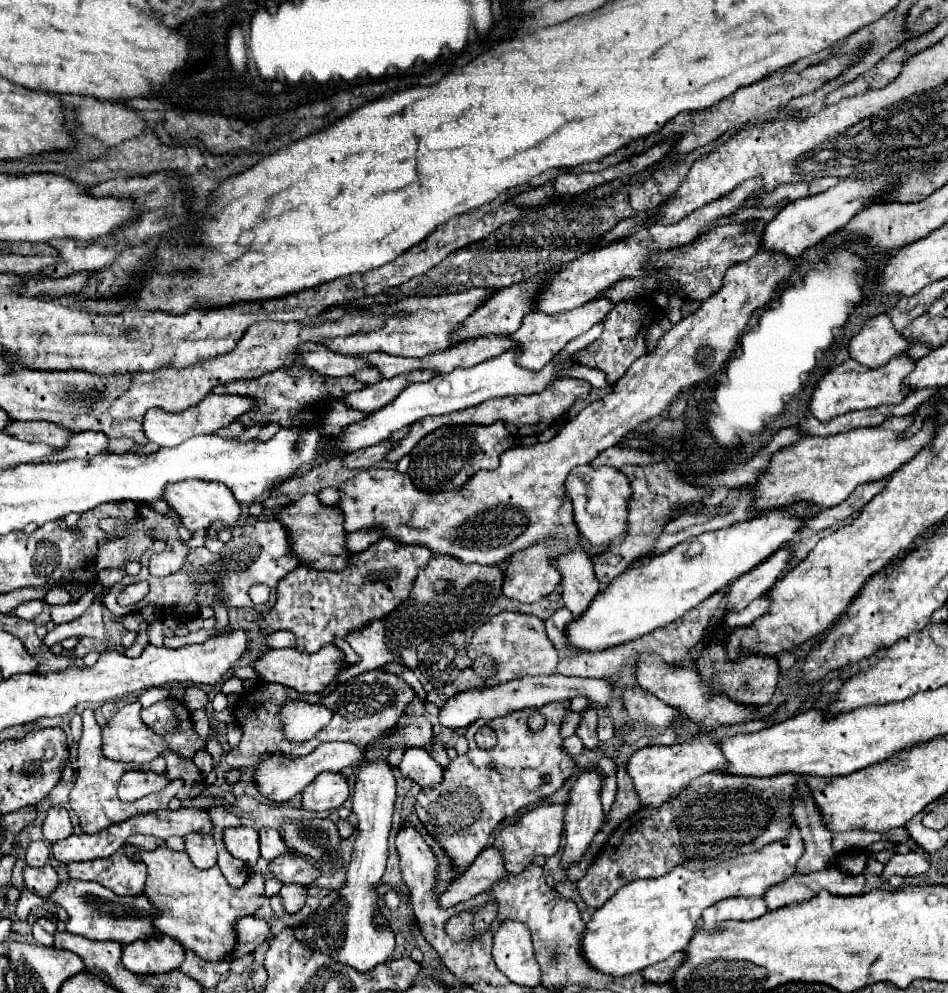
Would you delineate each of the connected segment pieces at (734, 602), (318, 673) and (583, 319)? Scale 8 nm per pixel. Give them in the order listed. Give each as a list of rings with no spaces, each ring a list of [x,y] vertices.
[[[780,548],[766,562],[762,562],[758,568],[736,578],[726,588],[726,596],[728,596],[726,610],[738,612],[738,610],[746,608],[752,600],[756,600],[764,592],[768,592],[768,586],[772,586],[788,568],[790,558],[792,558],[792,554],[786,548]]]
[[[332,644],[324,646],[316,654],[304,654],[294,648],[280,648],[280,650],[264,650],[262,656],[254,662],[254,670],[262,684],[282,684],[294,688],[296,692],[322,692],[340,670],[346,670],[348,664],[344,662],[344,652]]]
[[[606,298],[600,300],[592,300],[576,310],[568,310],[568,312],[560,312],[560,314],[544,314],[544,312],[532,312],[524,316],[522,326],[510,334],[510,338],[516,342],[516,348],[520,350],[520,358],[516,362],[520,362],[520,366],[524,366],[524,370],[542,370],[556,352],[560,352],[570,340],[574,340],[576,336],[584,334],[586,330],[590,330],[594,324],[598,324],[600,320],[606,318],[606,314],[612,310],[612,302]]]

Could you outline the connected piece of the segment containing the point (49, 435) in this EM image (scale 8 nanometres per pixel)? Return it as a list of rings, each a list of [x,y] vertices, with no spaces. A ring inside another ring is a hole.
[[[12,422],[6,434],[12,434],[14,438],[20,438],[26,442],[44,442],[54,448],[64,446],[74,436],[70,430],[50,422]]]

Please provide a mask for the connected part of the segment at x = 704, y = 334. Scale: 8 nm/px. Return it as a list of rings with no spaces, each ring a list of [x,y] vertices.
[[[758,252],[748,262],[732,266],[726,272],[724,284],[720,292],[712,298],[704,300],[700,310],[688,318],[682,318],[670,332],[662,336],[658,348],[642,358],[638,358],[630,370],[614,384],[612,392],[604,398],[596,400],[594,404],[586,406],[578,416],[566,420],[562,430],[550,442],[536,442],[532,446],[514,446],[508,448],[500,456],[500,466],[496,470],[480,470],[476,472],[460,490],[428,494],[418,490],[408,474],[400,474],[398,470],[360,470],[350,480],[346,480],[340,490],[340,500],[336,506],[344,510],[344,530],[356,532],[364,528],[378,528],[382,530],[384,538],[394,538],[400,544],[418,544],[426,546],[432,554],[448,554],[464,564],[500,564],[516,550],[530,546],[534,542],[546,538],[570,538],[578,536],[576,526],[572,524],[572,502],[566,496],[564,480],[574,466],[590,464],[600,452],[618,444],[618,440],[630,432],[634,432],[642,422],[652,416],[658,416],[662,410],[670,406],[674,398],[678,398],[684,390],[692,384],[706,380],[714,372],[718,372],[726,360],[730,358],[732,350],[736,348],[738,340],[744,334],[744,328],[750,320],[750,314],[756,308],[768,304],[774,288],[790,276],[790,272],[798,266],[798,260],[784,258],[776,254]]]

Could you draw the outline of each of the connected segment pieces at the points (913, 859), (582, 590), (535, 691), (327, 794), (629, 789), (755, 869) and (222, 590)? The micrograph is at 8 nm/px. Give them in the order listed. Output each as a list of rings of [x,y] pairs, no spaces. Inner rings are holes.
[[[914,852],[894,854],[892,860],[884,866],[880,878],[888,882],[892,876],[918,876],[928,872],[928,868],[930,868],[930,862],[922,854],[914,854]]]
[[[574,548],[560,556],[554,566],[562,572],[562,602],[574,618],[578,618],[588,608],[588,602],[602,590],[594,576],[592,560],[584,550]]]
[[[550,674],[550,676],[524,676],[518,680],[510,680],[506,684],[498,684],[486,690],[468,690],[462,692],[454,698],[450,698],[442,708],[440,708],[440,724],[446,728],[468,728],[474,720],[484,718],[498,718],[512,714],[514,710],[524,710],[530,706],[544,706],[548,702],[556,700],[570,700],[576,696],[586,696],[598,704],[606,704],[612,696],[612,688],[606,680],[600,678],[568,678],[562,674]]]
[[[324,772],[316,776],[304,790],[302,790],[302,804],[300,808],[310,812],[326,812],[336,810],[348,800],[350,788],[348,780],[338,772]]]
[[[624,766],[618,768],[616,772],[616,782],[618,782],[618,792],[616,792],[616,800],[610,808],[610,812],[606,814],[606,822],[602,824],[602,828],[596,832],[594,836],[594,844],[588,848],[588,854],[596,856],[600,852],[600,846],[606,844],[608,840],[608,834],[612,834],[612,830],[624,822],[630,814],[634,814],[640,804],[638,804],[638,798],[636,798],[636,792],[634,792],[634,786],[632,786],[632,780],[630,776],[626,774]]]
[[[792,826],[786,840],[772,842],[746,856],[736,856],[710,870],[690,872],[684,866],[676,866],[660,878],[628,882],[592,914],[580,936],[580,954],[592,968],[608,976],[640,972],[684,950],[700,922],[700,914],[708,906],[732,896],[764,896],[768,886],[784,882],[794,872],[794,864],[802,854],[804,842],[800,830]]]
[[[268,518],[268,520],[258,520],[252,524],[242,524],[242,526],[232,528],[232,540],[226,544],[224,552],[220,554],[220,564],[218,564],[216,572],[212,570],[212,572],[204,574],[204,548],[190,550],[182,568],[178,572],[166,576],[166,578],[156,578],[148,572],[148,556],[146,554],[140,558],[140,564],[142,564],[142,570],[136,578],[150,582],[150,594],[134,606],[126,606],[126,608],[118,606],[116,594],[120,592],[120,588],[124,588],[126,584],[132,584],[136,580],[134,576],[130,578],[126,574],[120,582],[114,584],[114,588],[104,598],[104,606],[112,614],[116,614],[116,616],[134,614],[146,606],[156,606],[162,618],[174,616],[178,620],[186,620],[190,616],[196,616],[200,608],[212,606],[214,600],[222,600],[226,608],[250,608],[254,604],[248,596],[248,588],[254,584],[260,584],[260,582],[270,586],[270,600],[264,606],[256,606],[256,610],[264,612],[276,604],[276,586],[278,586],[280,578],[284,578],[300,562],[296,562],[296,558],[290,554],[290,540],[288,540],[286,528],[280,526],[280,522]]]

